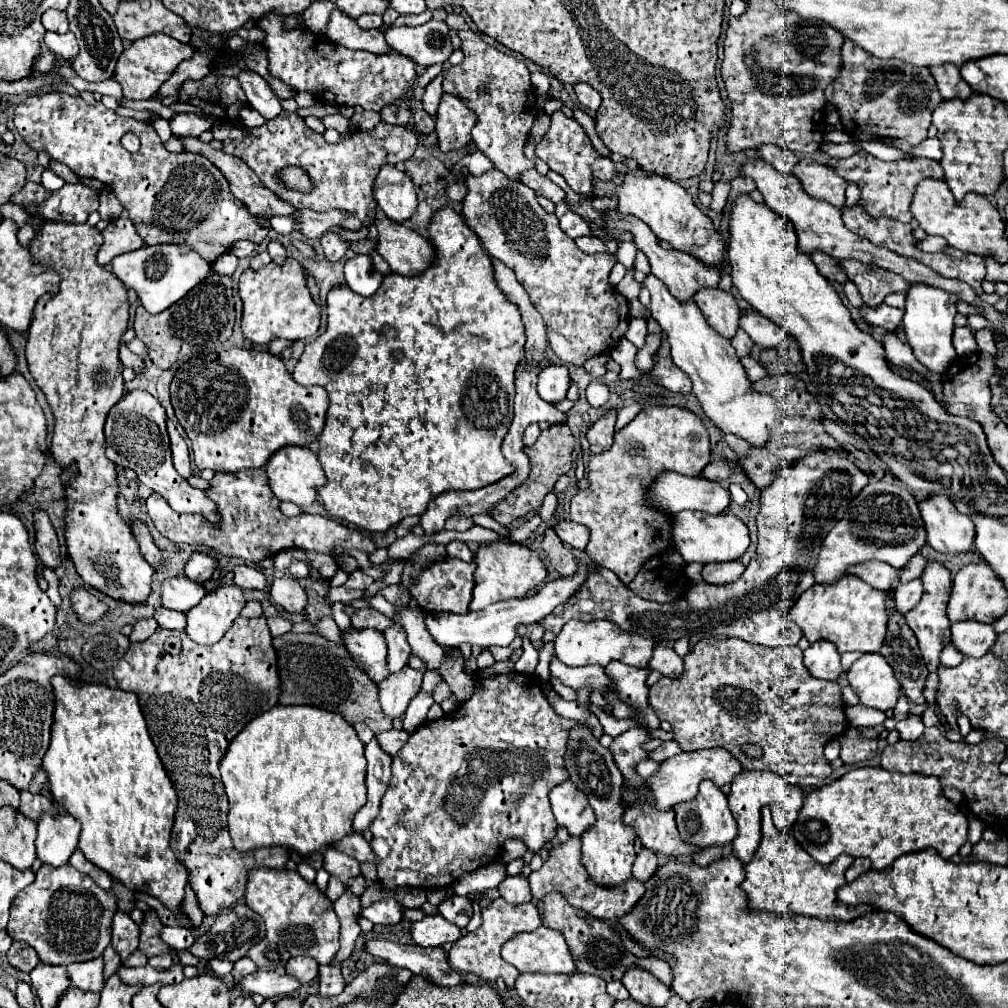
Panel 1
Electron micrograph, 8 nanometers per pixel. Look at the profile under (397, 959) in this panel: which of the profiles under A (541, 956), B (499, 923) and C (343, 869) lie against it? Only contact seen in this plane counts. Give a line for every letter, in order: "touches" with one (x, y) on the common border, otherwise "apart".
A: apart
B: touches (449, 962)
C: apart

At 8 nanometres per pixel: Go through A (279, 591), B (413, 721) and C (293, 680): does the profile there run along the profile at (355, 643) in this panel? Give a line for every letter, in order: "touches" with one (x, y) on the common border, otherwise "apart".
A: apart
B: apart
C: touches (358, 665)

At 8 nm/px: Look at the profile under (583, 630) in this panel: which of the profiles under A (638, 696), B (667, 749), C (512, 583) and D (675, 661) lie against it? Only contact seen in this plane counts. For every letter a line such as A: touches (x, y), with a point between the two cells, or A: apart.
A: touches (625, 663)
B: apart
C: apart
D: touches (652, 655)

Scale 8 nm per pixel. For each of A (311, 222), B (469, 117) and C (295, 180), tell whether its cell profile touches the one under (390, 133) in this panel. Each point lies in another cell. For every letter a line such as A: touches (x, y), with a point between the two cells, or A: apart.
A: touches (325, 210)
B: apart
C: touches (295, 188)

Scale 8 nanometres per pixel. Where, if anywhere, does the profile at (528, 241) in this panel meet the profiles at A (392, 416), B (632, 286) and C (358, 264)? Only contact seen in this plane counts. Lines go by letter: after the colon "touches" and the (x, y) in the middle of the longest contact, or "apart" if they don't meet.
A: touches (476, 236)
B: touches (620, 293)
C: apart

